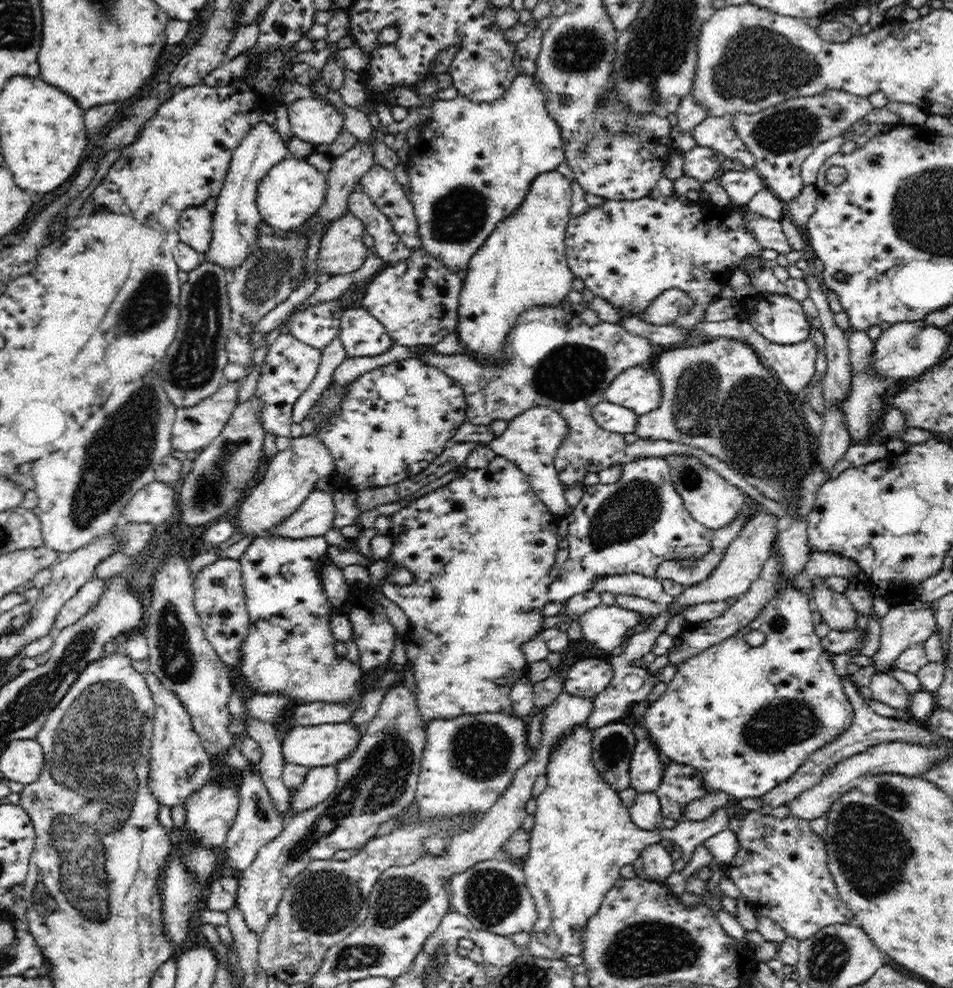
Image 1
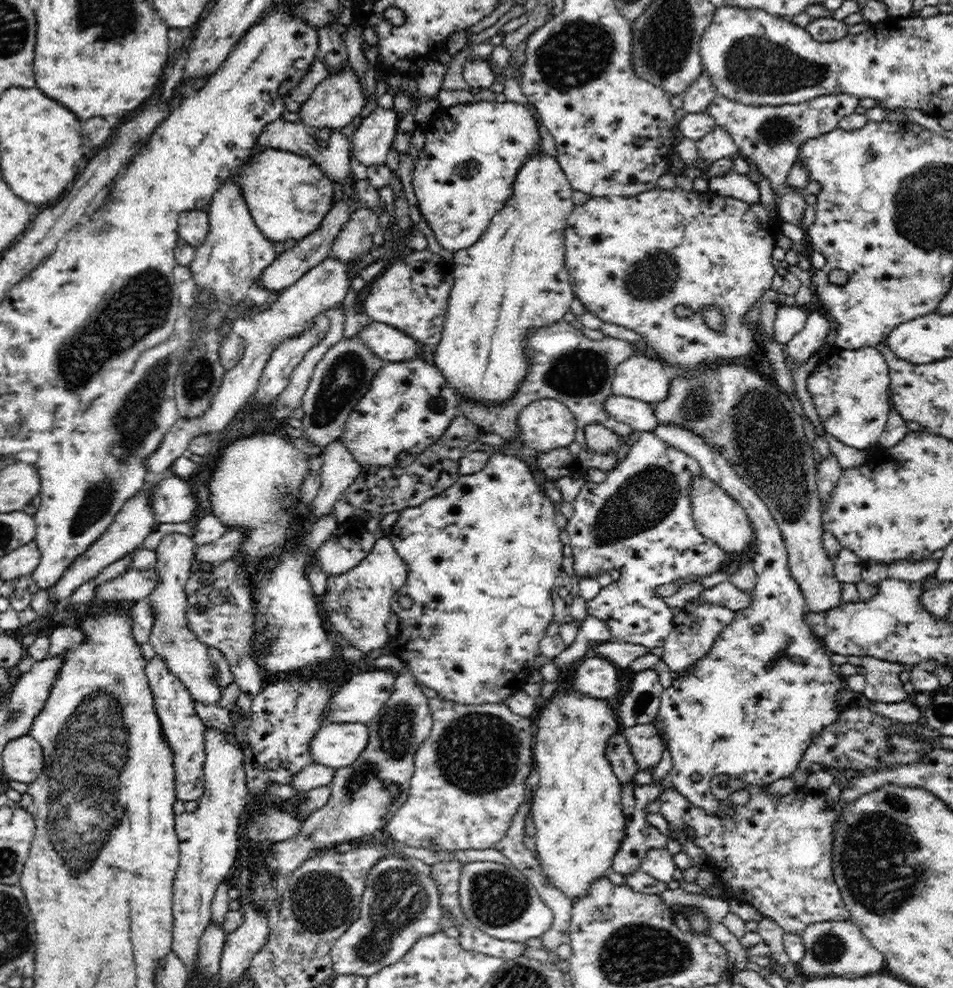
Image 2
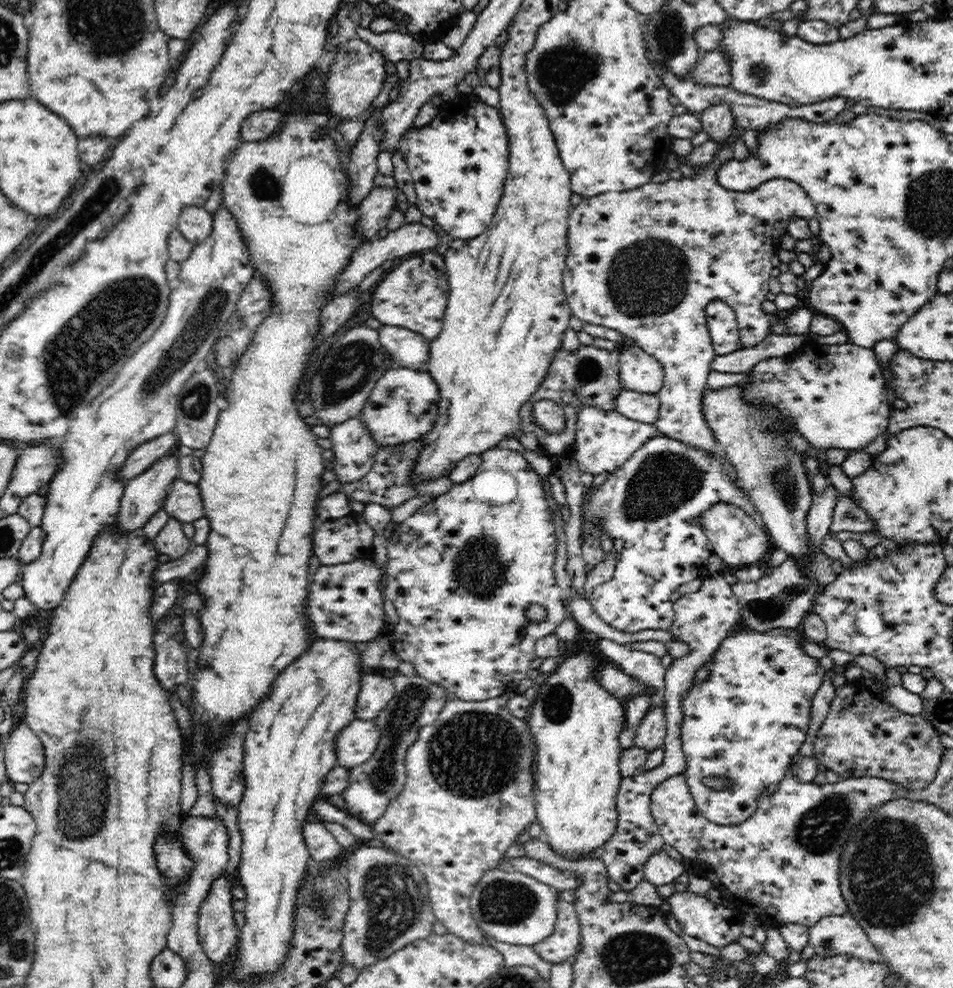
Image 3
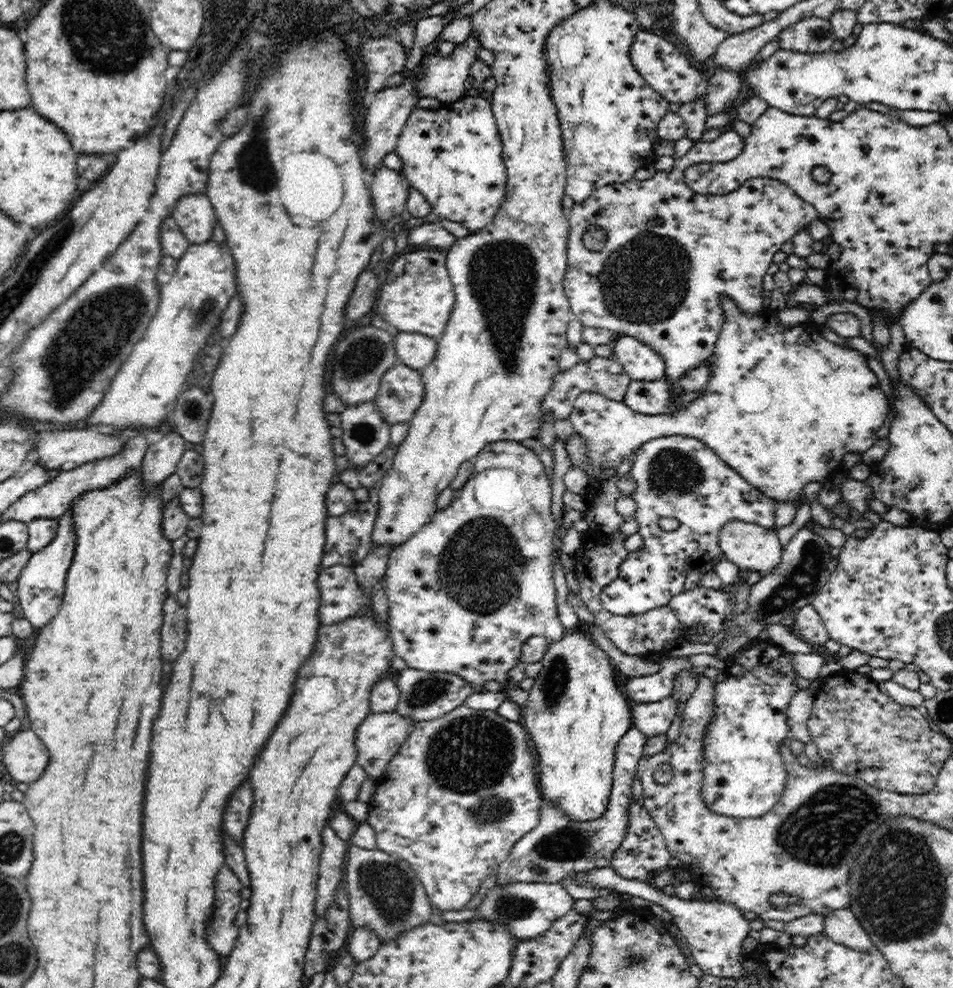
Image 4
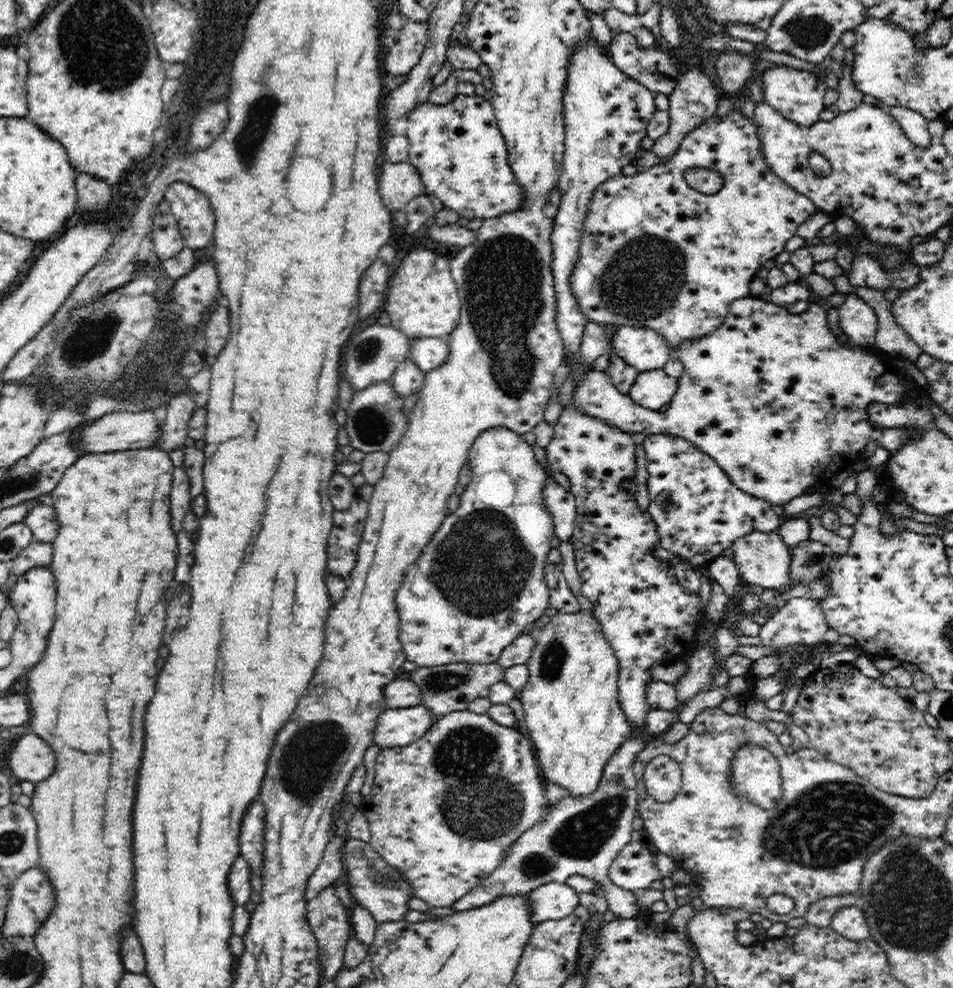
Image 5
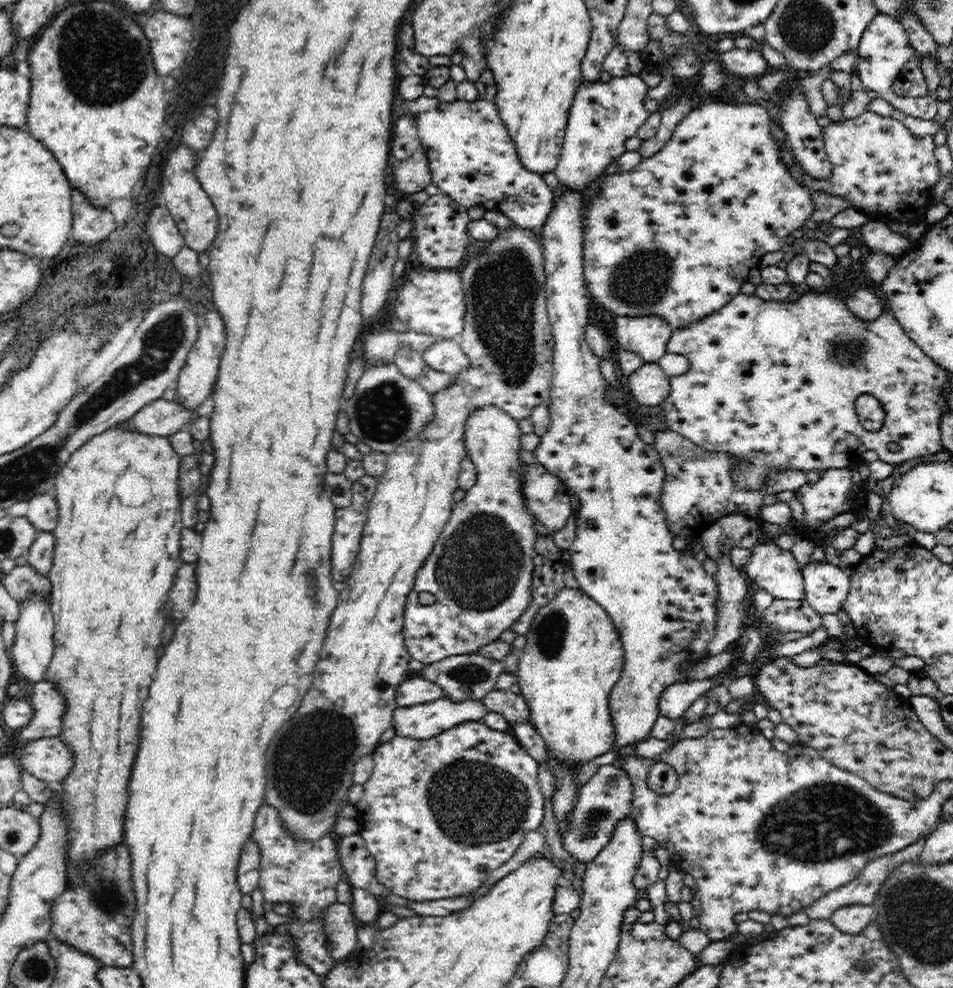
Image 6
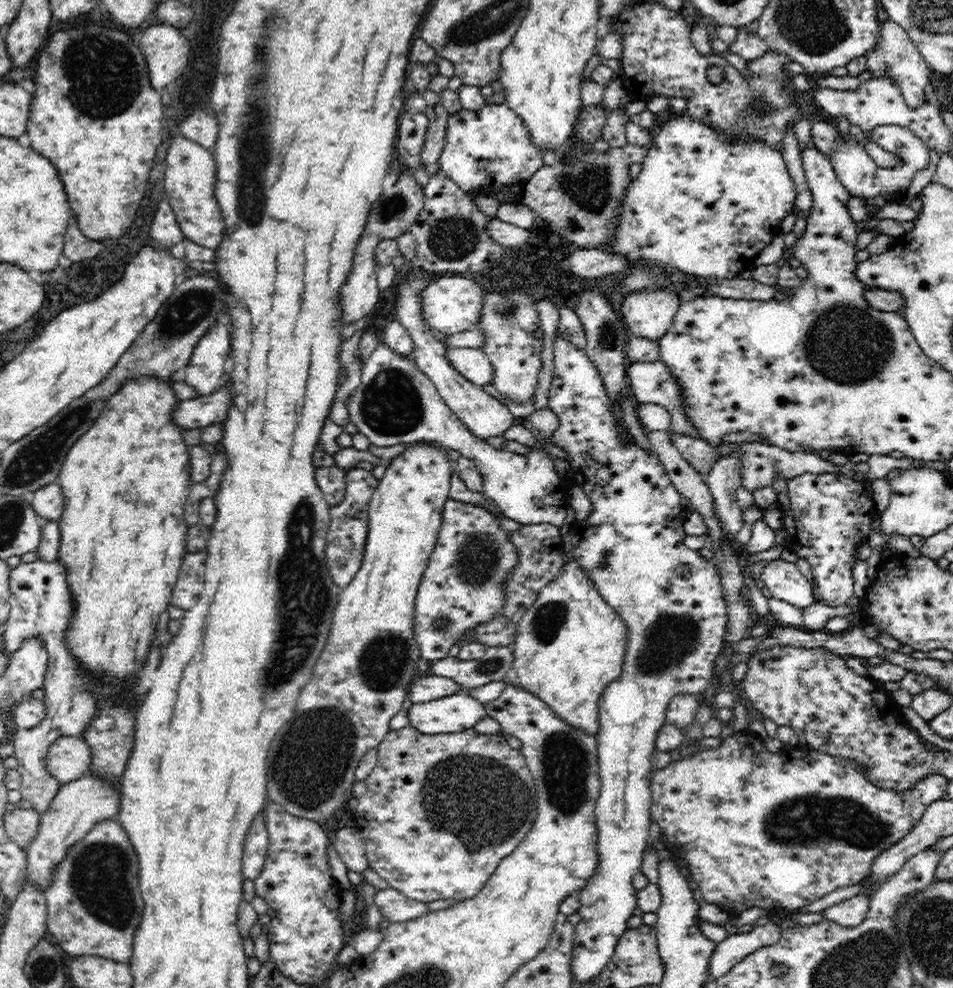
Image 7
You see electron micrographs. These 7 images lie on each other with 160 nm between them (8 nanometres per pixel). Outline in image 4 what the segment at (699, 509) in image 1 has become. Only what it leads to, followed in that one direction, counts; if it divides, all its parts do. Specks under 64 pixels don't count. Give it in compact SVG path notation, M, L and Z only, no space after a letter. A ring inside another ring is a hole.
M730 520L718 532L718 546L724 558L736 564L742 570L756 572L772 572L772 568L780 562L783 547L780 545L777 531L758 526L756 523L743 520Z

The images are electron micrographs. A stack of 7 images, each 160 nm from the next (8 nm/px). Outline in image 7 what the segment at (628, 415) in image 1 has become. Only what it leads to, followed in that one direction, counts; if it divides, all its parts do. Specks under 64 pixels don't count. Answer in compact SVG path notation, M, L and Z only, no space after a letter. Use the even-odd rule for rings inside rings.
M661 360L632 363L627 367L627 380L636 404L660 405L672 415L671 432L696 437L680 405L680 387Z

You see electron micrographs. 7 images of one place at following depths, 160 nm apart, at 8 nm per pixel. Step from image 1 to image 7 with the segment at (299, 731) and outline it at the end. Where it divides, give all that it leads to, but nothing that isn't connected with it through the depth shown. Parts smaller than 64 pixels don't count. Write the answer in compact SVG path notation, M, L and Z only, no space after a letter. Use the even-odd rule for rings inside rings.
M454 694L453 696L446 696L431 702L422 702L420 704L413 704L413 706L406 712L408 715L408 724L416 731L422 734L447 734L451 737L455 733L462 732L468 728L476 726L484 717L487 716L485 706L478 700L475 700L469 694Z

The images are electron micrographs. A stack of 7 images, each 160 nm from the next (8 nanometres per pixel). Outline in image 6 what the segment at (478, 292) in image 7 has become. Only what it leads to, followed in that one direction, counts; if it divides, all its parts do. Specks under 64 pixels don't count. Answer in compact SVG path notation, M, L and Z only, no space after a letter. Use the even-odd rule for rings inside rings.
M416 268L408 270L404 284L396 292L394 314L408 330L418 334L430 334L440 339L457 338L465 324L466 303L464 292L457 270L448 268Z

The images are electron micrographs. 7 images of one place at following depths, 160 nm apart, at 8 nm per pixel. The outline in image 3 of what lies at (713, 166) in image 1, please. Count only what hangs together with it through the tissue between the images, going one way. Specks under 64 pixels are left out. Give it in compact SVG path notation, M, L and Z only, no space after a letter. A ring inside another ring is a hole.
M719 104L710 107L699 115L703 122L703 130L708 133L708 140L718 144L719 147L726 146L726 142L732 136L732 111L728 105Z

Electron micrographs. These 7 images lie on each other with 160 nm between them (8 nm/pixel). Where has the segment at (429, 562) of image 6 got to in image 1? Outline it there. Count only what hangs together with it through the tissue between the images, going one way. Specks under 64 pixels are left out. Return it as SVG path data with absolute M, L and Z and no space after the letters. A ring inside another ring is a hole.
M496 455L486 466L478 469L468 469L463 475L457 476L454 480L451 480L446 485L435 489L434 491L430 491L421 497L418 497L413 502L411 502L407 507L402 508L400 511L394 513L391 516L392 526L390 526L390 530L387 533L387 536L392 539L392 550L390 550L390 554L384 558L384 560L375 560L374 563L369 568L371 584L376 585L382 589L382 592L386 595L386 598L395 602L404 612L406 616L409 618L410 628L406 634L404 634L403 638L406 642L406 654L408 655L409 664L407 670L409 673L409 683L413 688L414 694L417 699L418 713L420 713L420 717L422 717L422 721L424 721L424 730L427 729L427 726L430 722L435 721L436 719L453 719L458 718L459 716L464 715L475 715L475 714L486 714L486 713L500 713L504 715L512 715L514 717L518 717L518 714L515 714L514 709L512 708L512 701L510 701L510 692L514 687L514 684L518 678L522 678L522 676L527 676L529 673L529 664L526 662L526 658L522 652L522 644L528 642L529 639L532 639L542 628L542 624L544 623L544 617L542 617L542 608L548 604L548 586L552 584L552 579L548 574L550 572L550 568L554 566L556 562L556 550L558 550L558 525L560 523L560 517L555 516L551 513L551 510L536 496L536 493L531 489L528 475L512 460L508 460L504 458L502 455ZM402 567L406 568L406 570L412 573L412 582L408 584L394 584L391 580L389 580L389 574L396 568Z

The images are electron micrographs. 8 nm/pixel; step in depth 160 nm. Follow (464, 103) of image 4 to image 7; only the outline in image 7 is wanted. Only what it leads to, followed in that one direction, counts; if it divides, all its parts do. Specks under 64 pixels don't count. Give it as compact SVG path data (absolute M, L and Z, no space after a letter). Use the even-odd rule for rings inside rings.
M486 103L480 110L462 108L448 114L446 145L439 158L438 170L469 195L497 196L508 188L517 188L520 193L544 165L542 156L528 137L524 123L508 106Z

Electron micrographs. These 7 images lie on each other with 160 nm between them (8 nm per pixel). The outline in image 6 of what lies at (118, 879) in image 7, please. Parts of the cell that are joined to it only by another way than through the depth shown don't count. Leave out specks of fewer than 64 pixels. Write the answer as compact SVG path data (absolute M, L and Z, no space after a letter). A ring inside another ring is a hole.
M124 842L96 857L83 878L83 885L77 889L67 887L60 898L56 898L52 906L51 934L106 966L132 967L131 926L136 914L136 898L131 874L131 856Z

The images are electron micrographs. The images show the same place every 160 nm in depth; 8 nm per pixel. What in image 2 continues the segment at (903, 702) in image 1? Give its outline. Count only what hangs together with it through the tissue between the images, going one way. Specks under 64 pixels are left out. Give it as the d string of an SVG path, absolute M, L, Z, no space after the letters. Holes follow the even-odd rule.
M871 656L862 657L862 666L866 669L866 688L863 692L866 702L898 703L910 699L898 673L911 671L915 666L889 663Z

